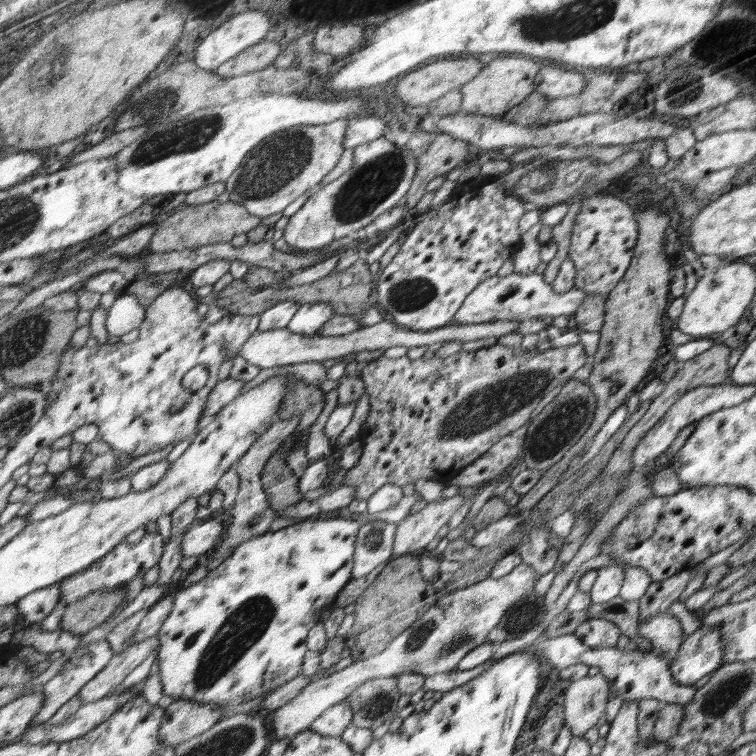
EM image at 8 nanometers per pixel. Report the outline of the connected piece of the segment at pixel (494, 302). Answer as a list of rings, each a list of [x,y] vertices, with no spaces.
[[[516,272],[506,277],[497,275],[488,278],[470,296],[463,301],[462,308],[455,316],[459,324],[480,324],[484,322],[518,320],[523,321],[539,316],[562,316],[577,313],[578,307],[587,298],[586,292],[573,288],[560,294],[553,290],[553,284],[548,284],[543,274],[527,275]]]

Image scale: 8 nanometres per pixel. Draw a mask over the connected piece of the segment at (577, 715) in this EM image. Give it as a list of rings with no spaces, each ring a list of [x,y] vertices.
[[[602,673],[571,682],[565,694],[565,724],[573,736],[584,735],[596,726],[609,699],[609,681]]]

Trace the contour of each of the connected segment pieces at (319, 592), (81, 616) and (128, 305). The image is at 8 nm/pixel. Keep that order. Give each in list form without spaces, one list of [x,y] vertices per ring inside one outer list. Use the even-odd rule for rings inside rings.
[[[331,516],[324,519],[306,519],[294,525],[284,527],[276,531],[266,531],[257,537],[252,537],[246,542],[234,547],[232,554],[226,558],[217,568],[206,573],[206,577],[190,585],[190,587],[180,588],[172,615],[168,618],[165,626],[159,633],[161,641],[161,664],[162,685],[164,695],[168,695],[175,700],[192,700],[199,704],[218,704],[218,709],[224,710],[227,706],[237,706],[239,703],[246,703],[252,699],[260,697],[269,690],[274,691],[280,686],[287,685],[304,674],[304,662],[308,662],[308,646],[306,638],[308,632],[316,626],[323,624],[329,611],[336,607],[336,598],[352,586],[352,566],[354,566],[354,550],[356,550],[356,534],[360,530],[361,521],[350,518]]]
[[[127,589],[112,590],[111,593],[100,590],[76,605],[70,604],[65,610],[60,629],[68,630],[76,636],[89,634],[118,610],[127,594]]]
[[[127,292],[118,295],[108,316],[108,330],[112,336],[123,337],[125,334],[141,328],[147,321],[148,307],[143,305],[139,296]]]

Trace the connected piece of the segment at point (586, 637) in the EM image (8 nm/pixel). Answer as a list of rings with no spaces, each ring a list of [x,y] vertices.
[[[586,619],[573,633],[584,646],[591,650],[614,648],[622,636],[616,624],[604,619]]]

